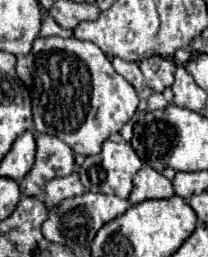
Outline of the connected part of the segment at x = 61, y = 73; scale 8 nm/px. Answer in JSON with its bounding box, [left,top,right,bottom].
[16,37,138,155]

